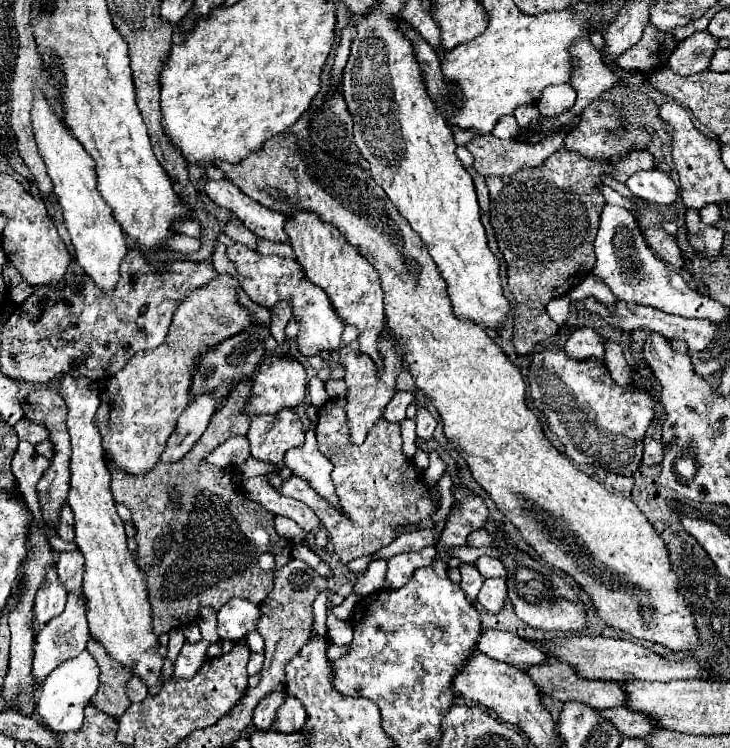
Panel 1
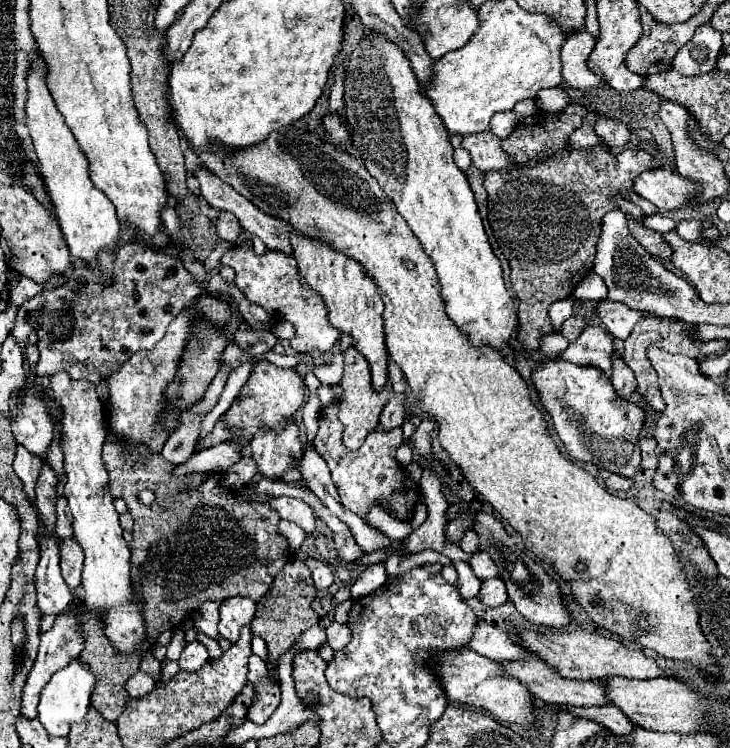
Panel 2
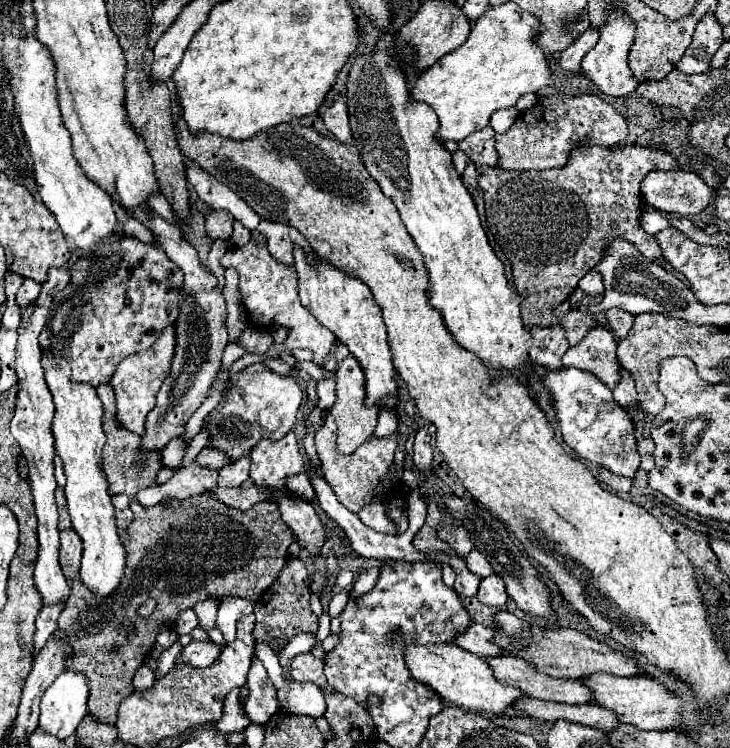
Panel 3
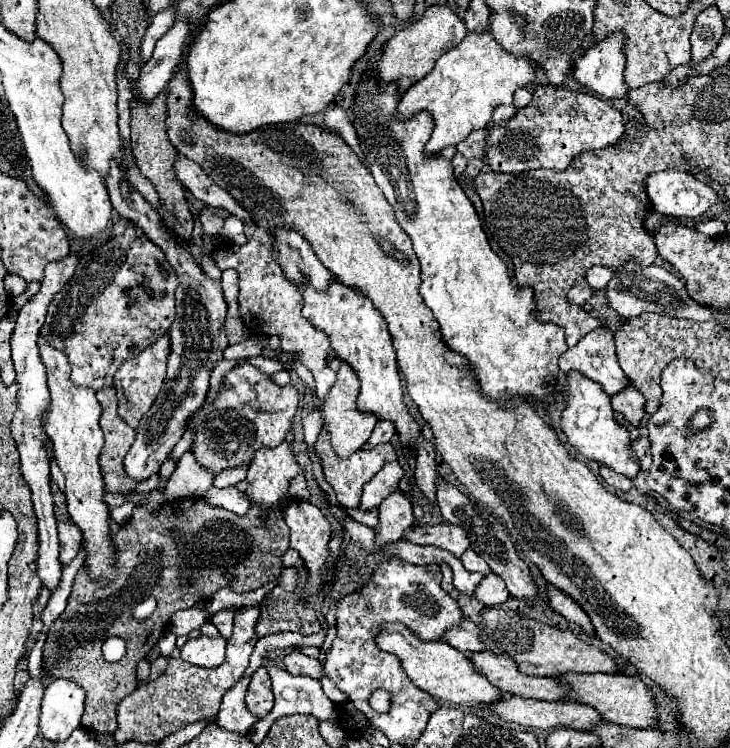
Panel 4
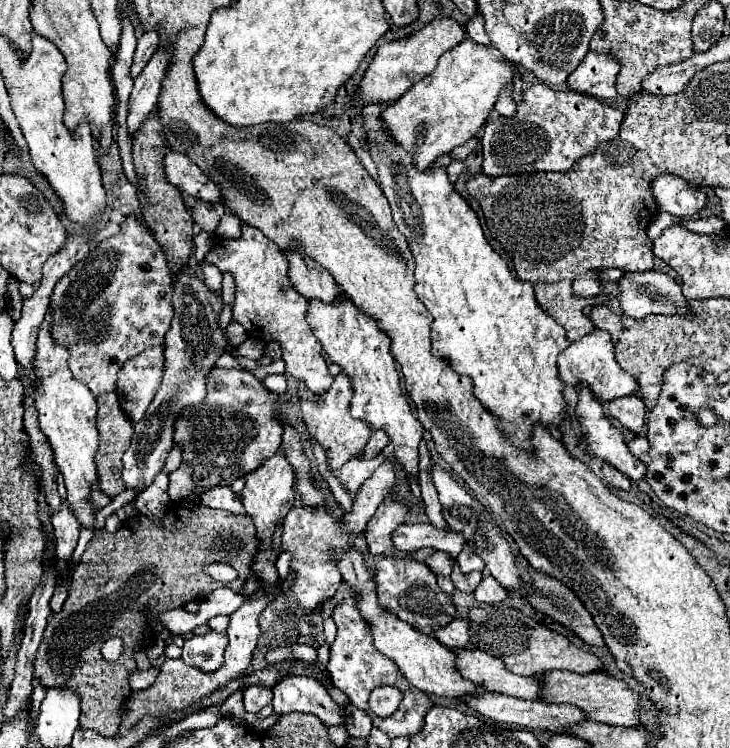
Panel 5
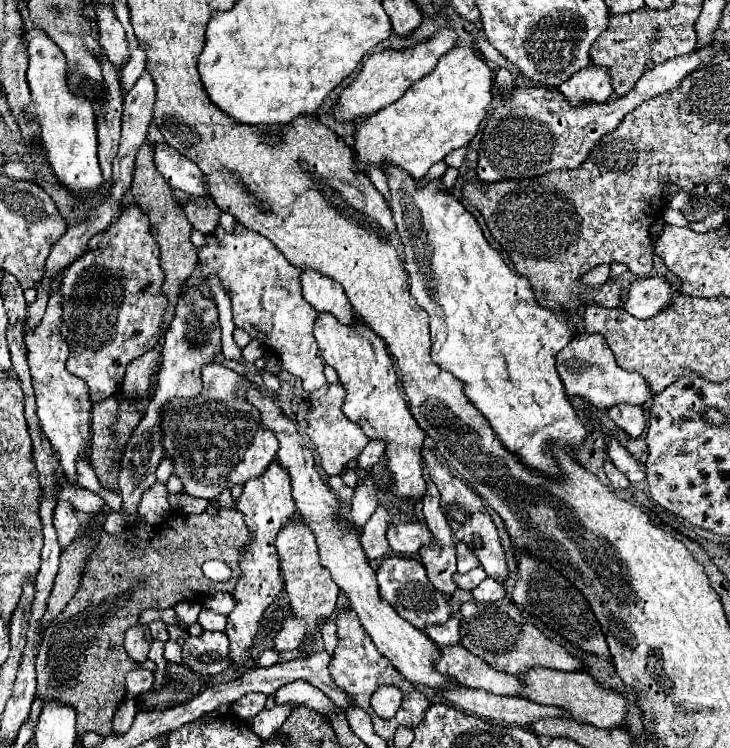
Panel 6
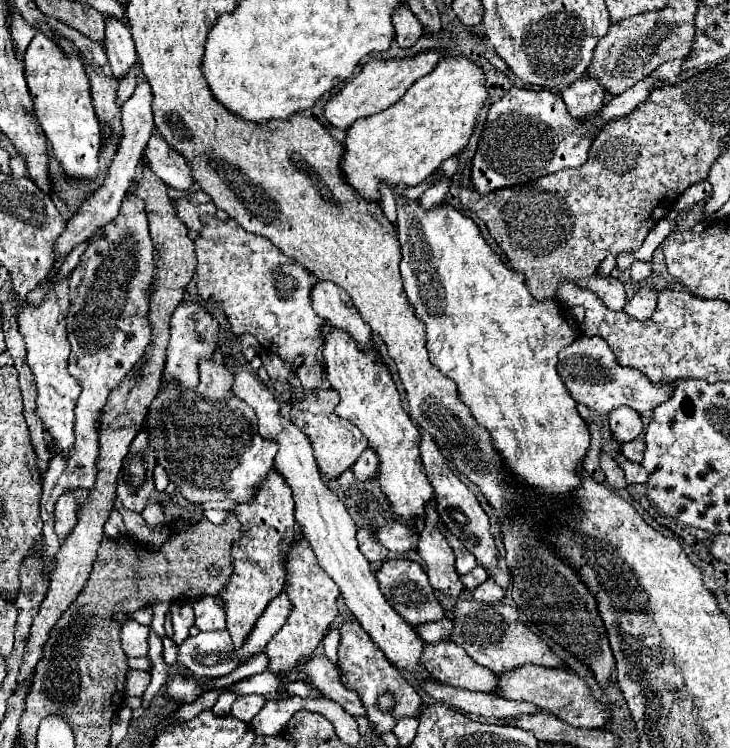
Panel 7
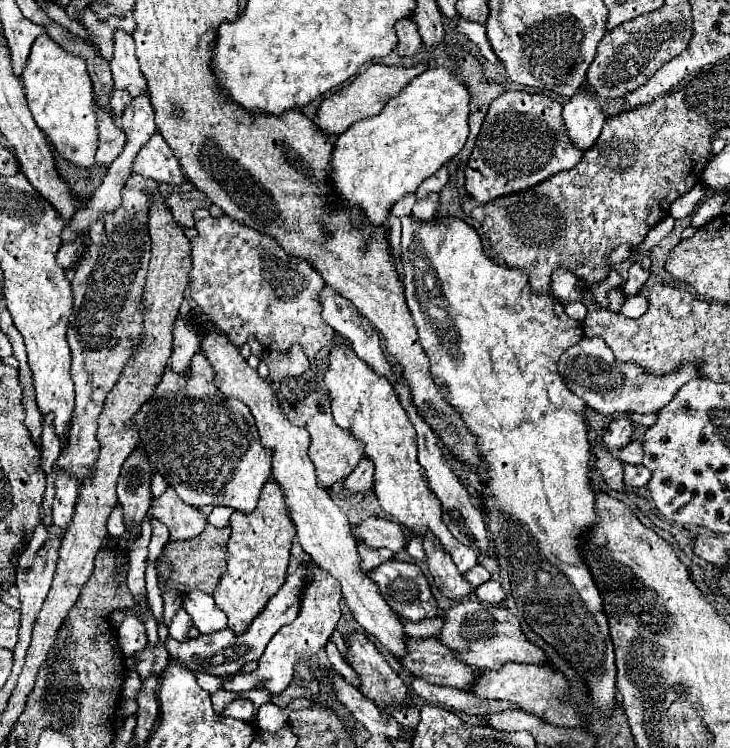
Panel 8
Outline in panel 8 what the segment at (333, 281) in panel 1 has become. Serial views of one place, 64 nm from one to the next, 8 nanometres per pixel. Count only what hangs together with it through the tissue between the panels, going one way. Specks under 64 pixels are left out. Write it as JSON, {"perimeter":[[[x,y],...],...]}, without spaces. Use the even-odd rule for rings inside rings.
{"perimeter":[[[348,340],[336,342],[330,350],[330,364],[324,374],[324,384],[332,398],[332,414],[338,426],[350,428],[356,438],[364,442],[364,454],[374,460],[374,490],[380,500],[380,506],[394,516],[400,524],[412,528],[418,534],[432,530],[436,538],[444,544],[446,552],[452,554],[452,560],[458,572],[468,572],[478,564],[478,552],[462,546],[442,522],[438,498],[430,490],[424,470],[418,464],[416,456],[416,430],[408,420],[406,410],[400,406],[400,400],[388,378],[374,374],[372,366],[356,356]]]}

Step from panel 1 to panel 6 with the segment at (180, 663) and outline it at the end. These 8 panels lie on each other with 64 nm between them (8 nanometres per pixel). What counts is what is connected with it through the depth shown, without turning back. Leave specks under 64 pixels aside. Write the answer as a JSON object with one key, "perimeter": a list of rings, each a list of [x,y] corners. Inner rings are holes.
{"perimeter":[[[202,632],[196,638],[186,638],[184,646],[182,646],[182,662],[192,668],[196,674],[202,676],[216,676],[220,672],[224,672],[230,666],[230,656],[228,656],[228,638],[224,636],[224,632]]]}

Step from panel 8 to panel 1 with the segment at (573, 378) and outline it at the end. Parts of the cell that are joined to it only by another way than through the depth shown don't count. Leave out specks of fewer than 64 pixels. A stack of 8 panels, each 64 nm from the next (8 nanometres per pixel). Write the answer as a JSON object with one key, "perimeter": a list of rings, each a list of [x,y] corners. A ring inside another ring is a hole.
{"perimeter":[[[574,328],[564,344],[564,350],[574,356],[576,360],[584,360],[584,358],[600,358],[604,356],[604,346],[602,346],[602,336],[588,328]]]}

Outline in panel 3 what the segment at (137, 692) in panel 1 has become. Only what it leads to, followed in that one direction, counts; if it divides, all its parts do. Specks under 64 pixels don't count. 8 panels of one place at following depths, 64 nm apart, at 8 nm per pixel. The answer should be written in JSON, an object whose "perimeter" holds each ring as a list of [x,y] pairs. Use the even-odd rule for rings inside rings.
{"perimeter":[[[140,666],[140,670],[134,674],[134,680],[132,680],[132,686],[134,686],[134,692],[144,692],[144,690],[150,690],[156,682],[156,676],[150,668],[146,666]]]}

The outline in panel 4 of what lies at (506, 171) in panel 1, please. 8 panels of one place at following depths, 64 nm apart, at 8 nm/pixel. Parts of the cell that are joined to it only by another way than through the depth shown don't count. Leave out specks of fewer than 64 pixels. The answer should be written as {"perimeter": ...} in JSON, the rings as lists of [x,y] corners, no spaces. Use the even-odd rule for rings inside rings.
{"perimeter":[[[476,130],[474,134],[470,134],[464,142],[460,142],[458,152],[464,154],[466,158],[486,158],[486,148],[488,148],[488,130]]]}

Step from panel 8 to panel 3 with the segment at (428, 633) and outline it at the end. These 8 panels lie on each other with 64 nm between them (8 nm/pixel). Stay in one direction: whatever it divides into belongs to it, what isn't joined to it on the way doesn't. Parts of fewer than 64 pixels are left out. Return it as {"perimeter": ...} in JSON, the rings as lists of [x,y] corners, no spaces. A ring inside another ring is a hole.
{"perimeter":[[[474,622],[474,624],[470,624],[470,628],[462,636],[458,636],[456,644],[468,652],[482,656],[482,658],[496,658],[496,656],[508,654],[504,648],[500,648],[494,642],[494,636],[496,636],[494,628],[488,628],[484,624]]]}

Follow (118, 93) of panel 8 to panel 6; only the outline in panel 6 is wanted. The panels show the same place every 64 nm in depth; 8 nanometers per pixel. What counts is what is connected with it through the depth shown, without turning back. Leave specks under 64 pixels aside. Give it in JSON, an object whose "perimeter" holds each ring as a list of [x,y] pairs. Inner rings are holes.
{"perimeter":[[[140,44],[138,48],[132,50],[130,62],[124,66],[124,70],[122,70],[122,74],[120,74],[122,90],[128,92],[128,90],[136,84],[136,80],[138,80],[140,74],[144,72],[144,68],[146,68],[146,46]]]}

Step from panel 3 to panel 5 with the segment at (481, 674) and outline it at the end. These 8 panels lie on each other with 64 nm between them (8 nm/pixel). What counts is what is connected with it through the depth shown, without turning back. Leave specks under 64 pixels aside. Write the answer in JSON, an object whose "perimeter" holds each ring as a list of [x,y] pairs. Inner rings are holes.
{"perimeter":[[[350,546],[350,550],[338,562],[338,568],[342,572],[342,580],[346,580],[354,588],[354,592],[358,594],[358,608],[360,608],[364,620],[372,626],[374,646],[384,656],[388,656],[396,662],[396,666],[402,670],[402,674],[408,678],[408,682],[412,686],[416,686],[418,690],[422,690],[426,694],[434,694],[440,698],[452,698],[452,700],[458,700],[464,696],[480,696],[486,692],[486,688],[482,684],[466,680],[460,674],[460,670],[456,668],[458,656],[454,654],[454,650],[442,646],[434,636],[426,636],[422,632],[416,632],[410,624],[394,618],[394,614],[390,614],[378,606],[376,592],[374,592],[374,588],[376,588],[374,576],[366,570],[362,554],[356,546]]]}

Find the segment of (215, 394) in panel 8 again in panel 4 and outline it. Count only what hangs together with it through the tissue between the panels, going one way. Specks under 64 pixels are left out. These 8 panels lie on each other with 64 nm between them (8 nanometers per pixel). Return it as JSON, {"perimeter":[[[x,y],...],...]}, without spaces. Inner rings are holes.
{"perimeter":[[[252,364],[232,368],[226,374],[226,384],[218,400],[212,406],[204,404],[202,410],[192,416],[192,426],[196,430],[192,448],[196,460],[214,474],[224,468],[250,464],[250,458],[258,446],[274,448],[286,438],[286,434],[292,430],[292,418],[298,410],[298,402],[300,394],[296,386],[278,386],[270,376]]]}

